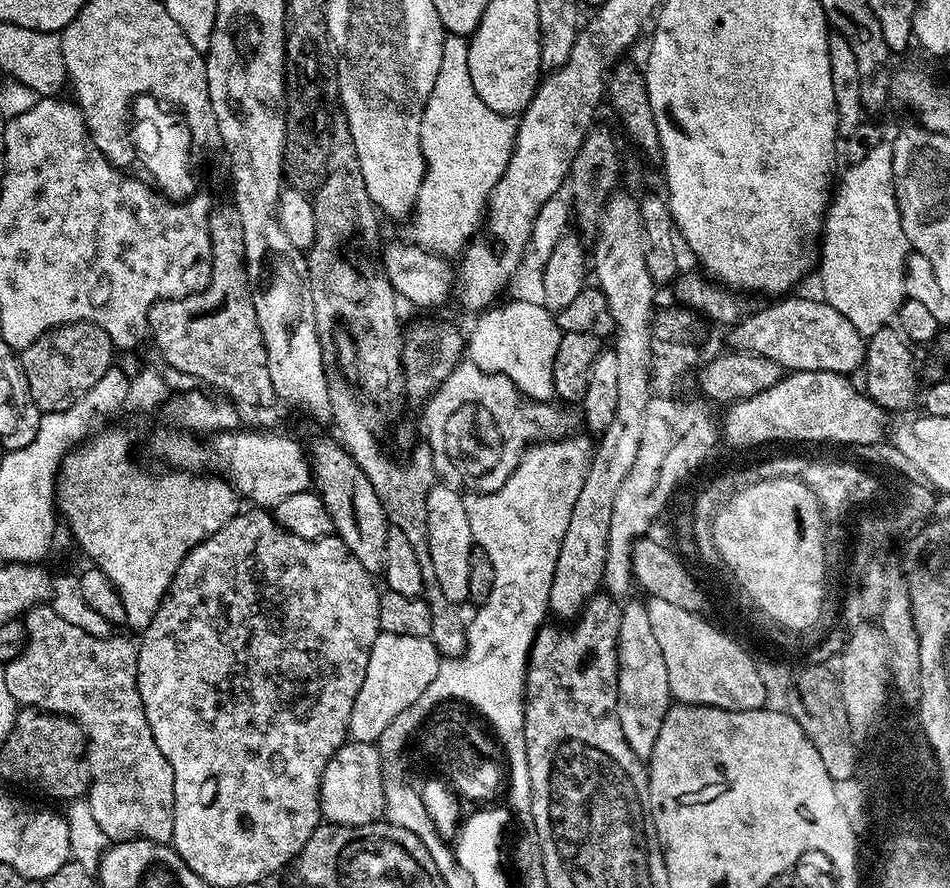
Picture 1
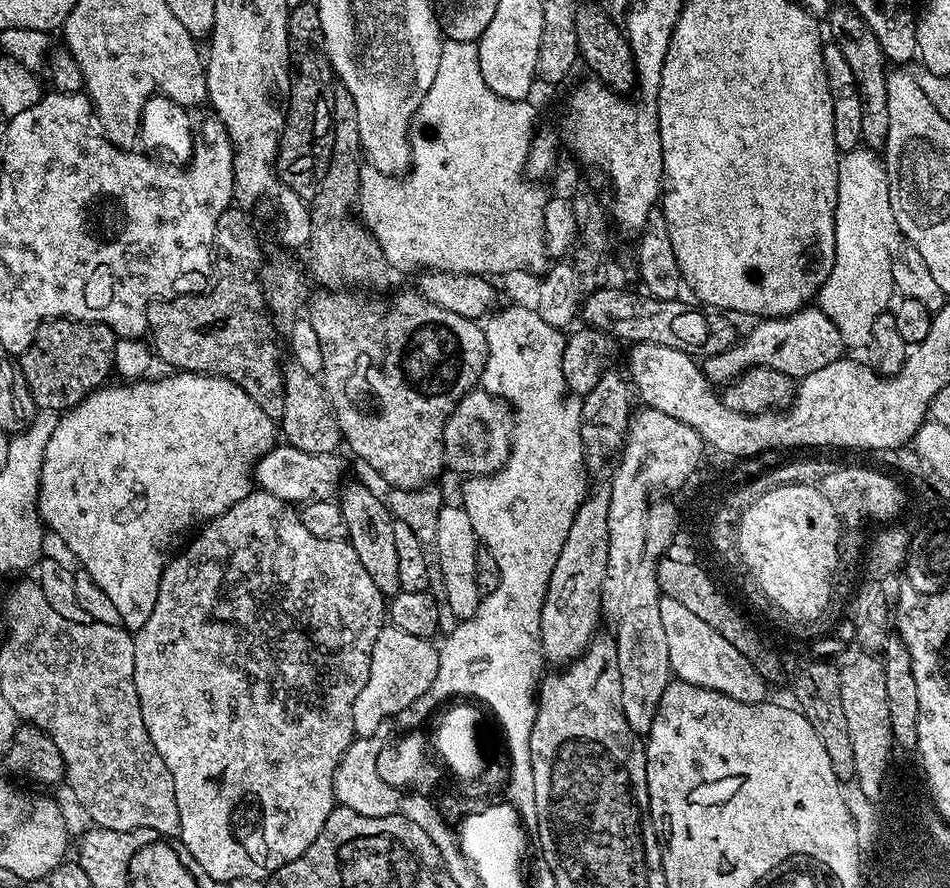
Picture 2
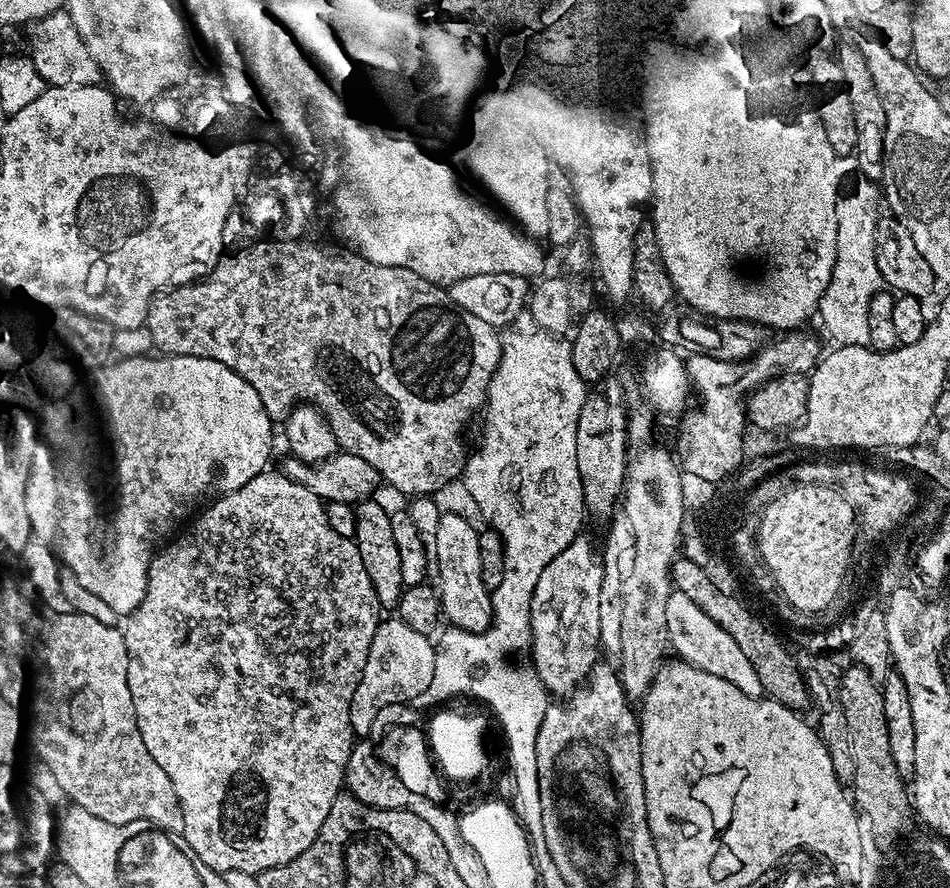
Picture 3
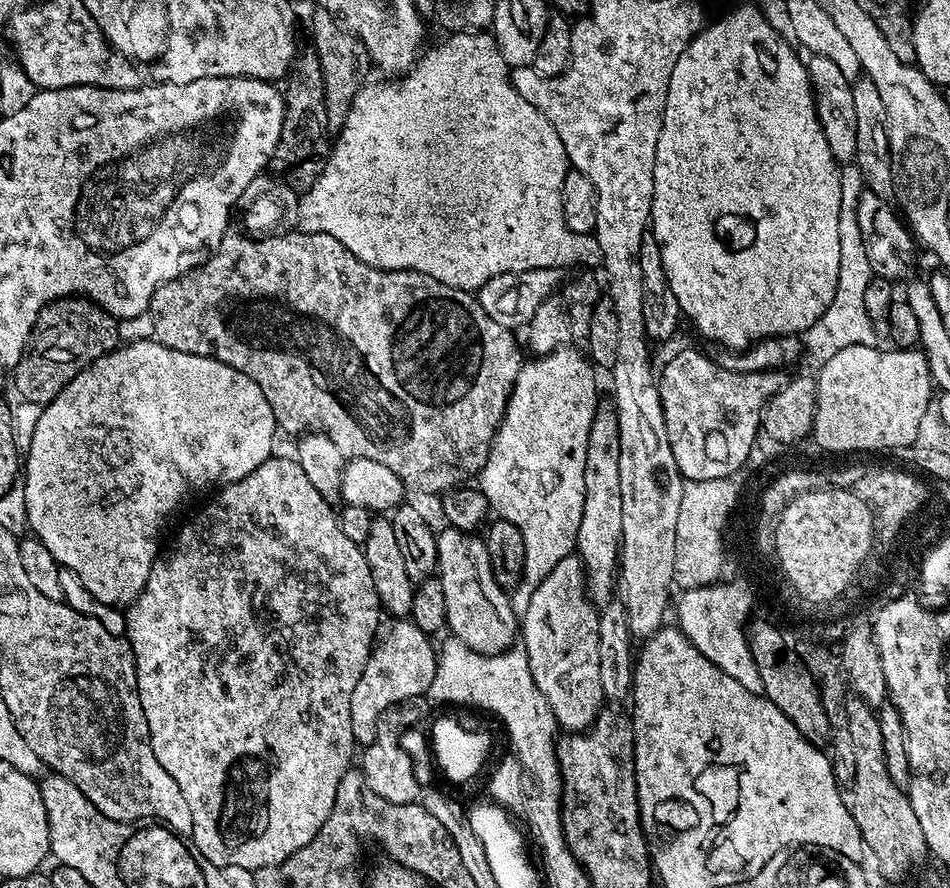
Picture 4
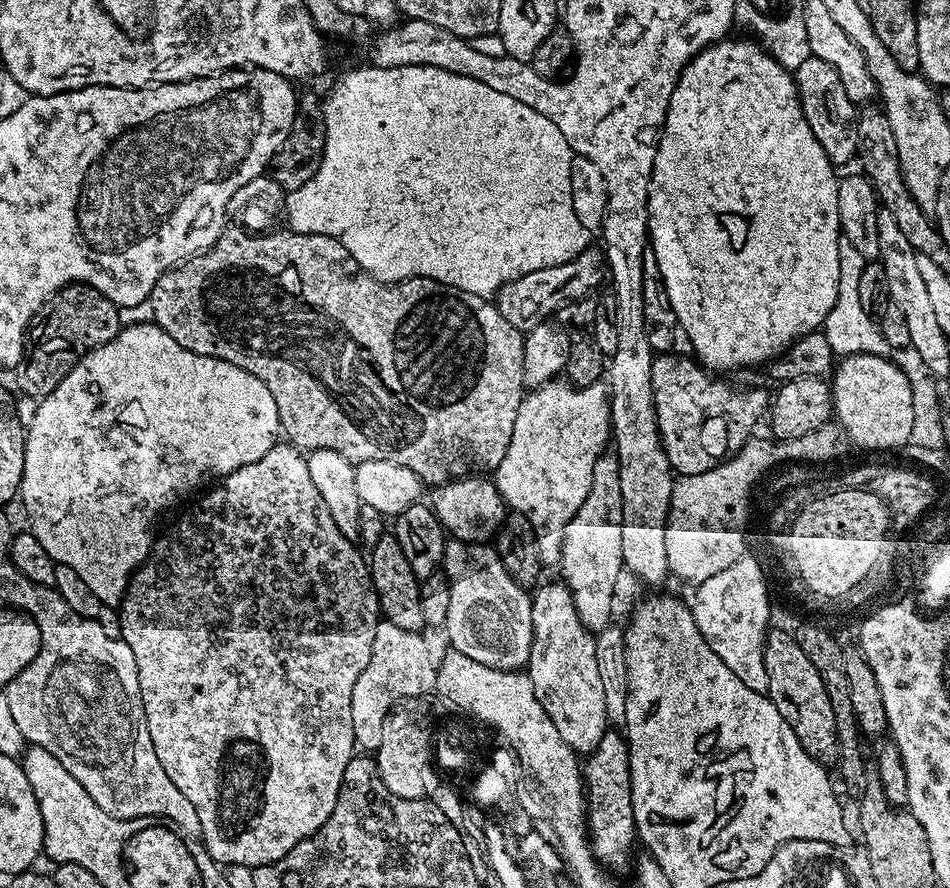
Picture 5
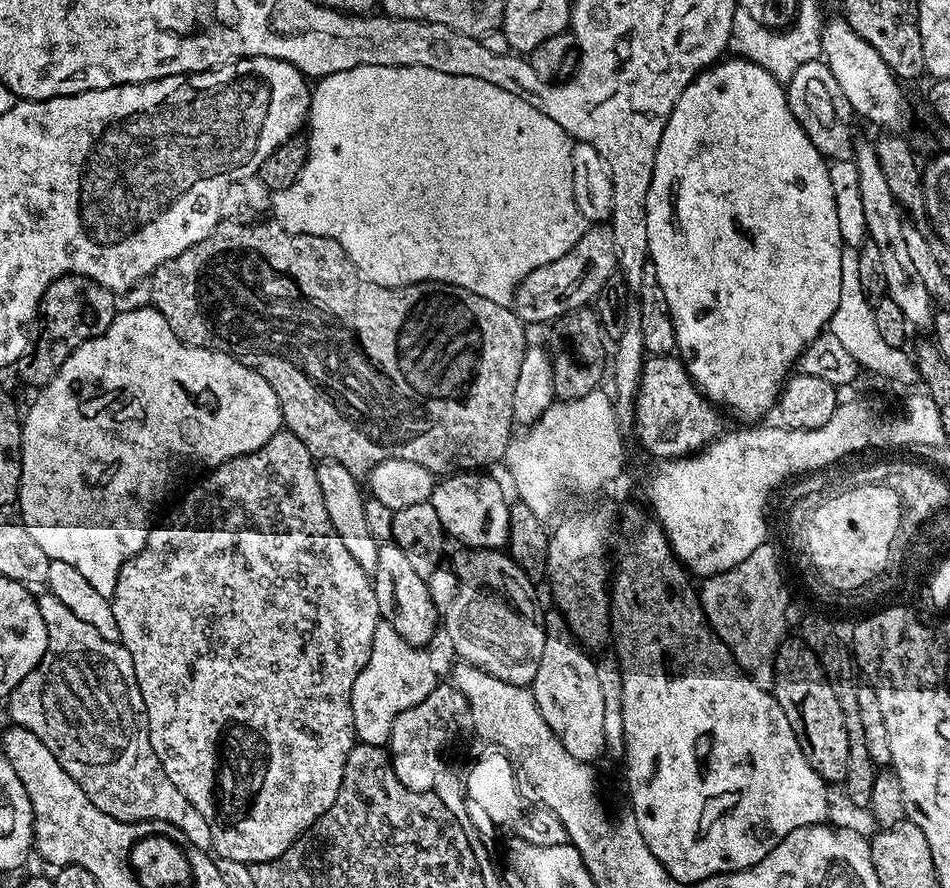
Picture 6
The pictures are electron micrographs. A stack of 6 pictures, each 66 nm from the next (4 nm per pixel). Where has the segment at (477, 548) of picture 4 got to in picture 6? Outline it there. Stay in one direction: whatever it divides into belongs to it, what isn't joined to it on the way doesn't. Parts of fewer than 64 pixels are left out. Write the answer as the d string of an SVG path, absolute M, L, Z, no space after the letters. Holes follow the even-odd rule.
M461 547L460 553L450 560L460 579L458 595L450 602L448 609L442 613L442 632L448 635L454 651L466 664L481 668L494 678L502 678L502 682L510 682L514 686L531 685L534 674L538 672L538 662L542 658L542 642L544 641L544 625L541 617L536 616L536 604L532 601L530 583L519 565L504 550L479 549Z

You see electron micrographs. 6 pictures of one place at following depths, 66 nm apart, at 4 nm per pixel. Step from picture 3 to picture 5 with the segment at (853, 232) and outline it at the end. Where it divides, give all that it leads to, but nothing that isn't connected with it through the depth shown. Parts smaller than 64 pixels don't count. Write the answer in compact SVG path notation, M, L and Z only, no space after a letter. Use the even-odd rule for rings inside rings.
M841 239L838 246L838 298L822 325L824 337L830 342L832 351L840 358L850 355L891 357L894 352L882 338L879 323L866 310L862 310L858 282L861 281L865 265L865 258L862 254L858 254L858 250L854 248L854 242Z

